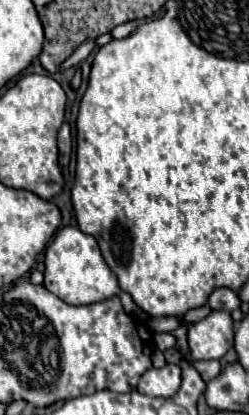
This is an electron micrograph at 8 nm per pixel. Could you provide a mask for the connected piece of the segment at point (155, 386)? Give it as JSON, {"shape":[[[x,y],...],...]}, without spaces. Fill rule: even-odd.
{"shape":[[[164,365],[162,369],[150,369],[140,377],[138,391],[150,397],[170,399],[180,389],[180,367]]]}

